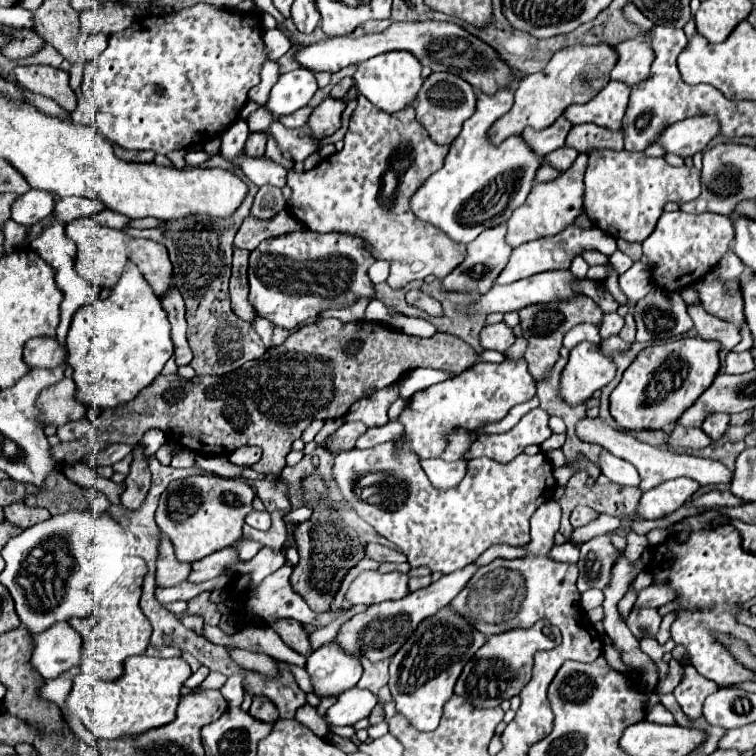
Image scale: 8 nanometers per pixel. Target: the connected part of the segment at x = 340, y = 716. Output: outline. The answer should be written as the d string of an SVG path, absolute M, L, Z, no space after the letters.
M352 687L338 697L338 701L326 711L324 719L330 725L354 725L360 719L368 717L376 703L378 699L372 691Z

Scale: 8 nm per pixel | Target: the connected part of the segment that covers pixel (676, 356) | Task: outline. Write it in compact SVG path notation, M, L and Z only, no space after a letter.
M700 337L666 341L640 351L610 395L610 415L618 427L628 431L656 431L676 423L684 409L714 381L720 369L718 351L720 345L716 341L704 341Z

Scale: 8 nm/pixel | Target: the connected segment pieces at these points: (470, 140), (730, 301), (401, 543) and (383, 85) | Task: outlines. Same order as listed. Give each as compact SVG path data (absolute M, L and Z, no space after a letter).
M506 89L494 95L478 93L476 113L464 121L464 127L456 137L458 141L452 141L444 167L436 175L428 177L428 181L424 181L424 185L410 197L412 213L442 229L452 241L470 243L484 229L504 223L512 211L524 203L532 187L536 169L540 167L540 157L532 153L524 139L514 135L500 145L492 145L486 139L488 127L510 111L512 103L512 91Z
M708 273L704 281L696 283L696 287L700 291L700 303L710 315L722 321L732 321L734 325L744 323L744 303L736 279L718 281L712 277L712 273Z
M382 443L382 445L376 445L372 449L350 449L350 451L342 451L334 457L334 467L332 467L332 475L334 475L334 481L342 493L342 497L352 505L352 509L366 521L370 523L382 537L386 537L388 541L392 541L406 557L408 557L408 563L412 567L420 567L420 565L428 565L432 571L442 571L442 573L452 573L452 571L458 571L458 569L464 569L464 565L470 565L478 555L482 555L488 547L492 545L498 545L498 543L506 543L506 545L514 545L514 547L522 547L530 541L530 533L528 533L528 519L532 517L532 513L536 511L538 505L542 505L546 499L548 499L548 493L550 493L550 483L548 479L552 477L552 463L548 461L548 457L544 453L536 453L532 457L528 455L518 455L514 457L510 463L498 463L498 461L492 461L492 459L486 459L486 457L480 457L480 459L472 459L468 461L468 473L464 477L464 481L458 485L458 487L452 487L452 489L446 489L446 491L440 491L436 487L432 487L432 483L428 481L426 473L422 471L420 463L418 463L418 457L414 453L400 453L398 457L398 451L392 443Z
M380 53L380 57L370 57L368 61L360 63L356 73L354 73L354 81L358 87L358 93L362 93L364 97L368 97L368 101L372 101L376 107L394 113L404 109L406 105L414 103L416 93L422 87L422 75L420 75L420 61L416 61L416 57L412 57L412 53Z

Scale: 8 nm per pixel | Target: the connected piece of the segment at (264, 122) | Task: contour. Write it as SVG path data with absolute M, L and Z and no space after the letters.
M265 106L260 107L246 119L249 129L252 131L268 130L274 121L273 115Z

